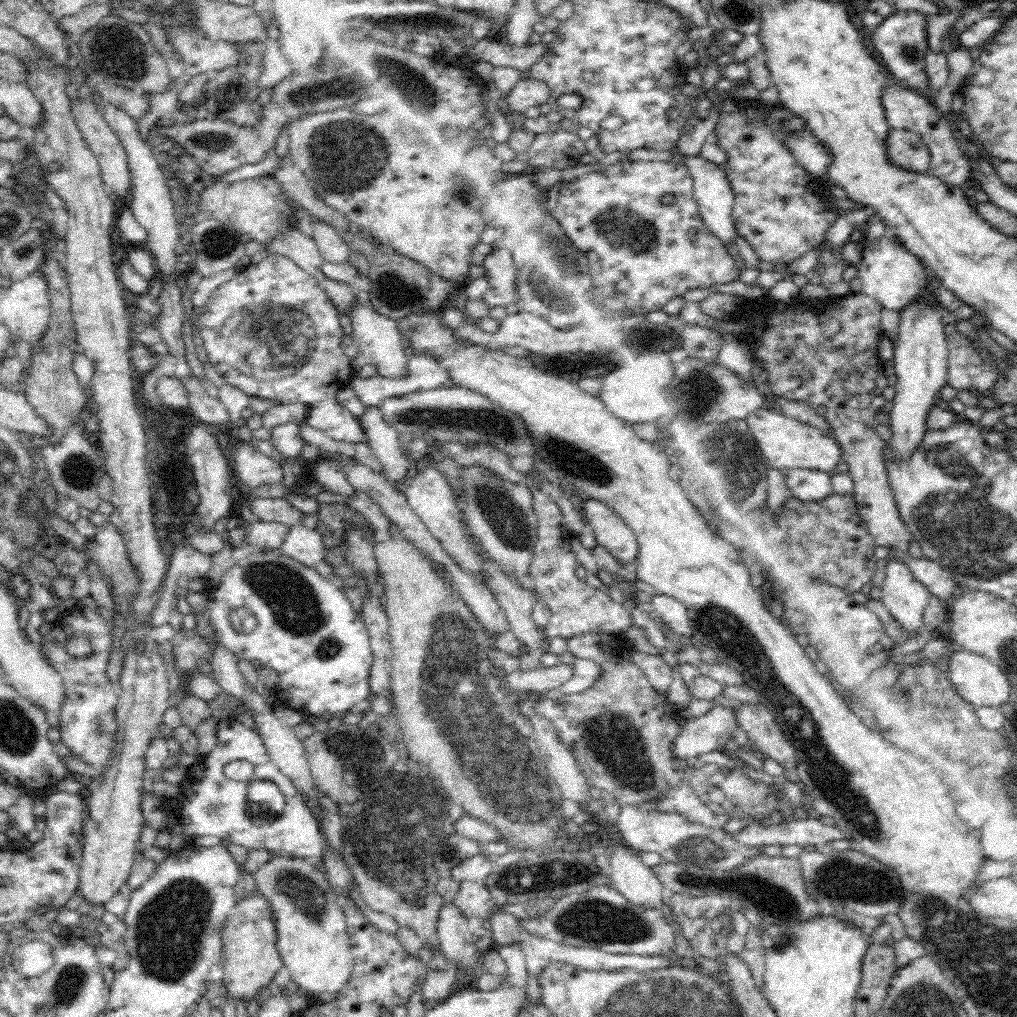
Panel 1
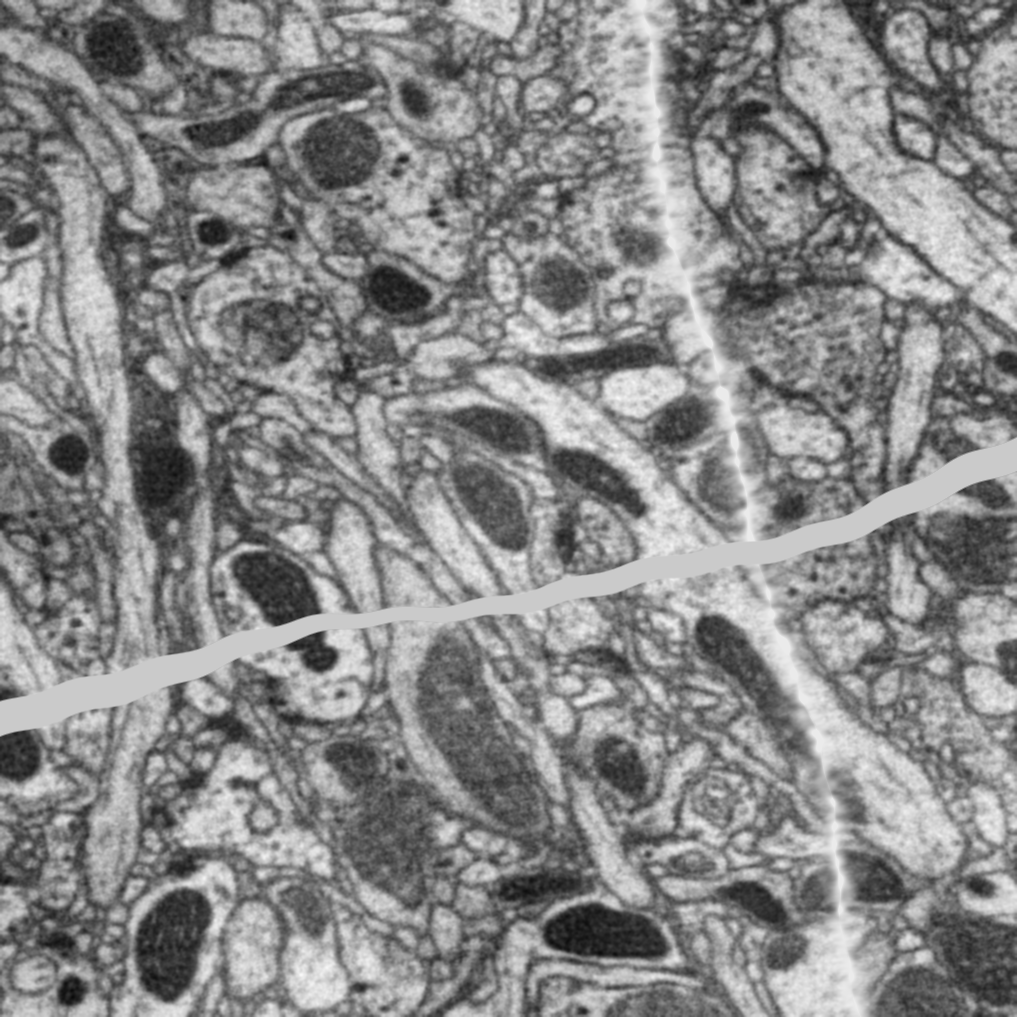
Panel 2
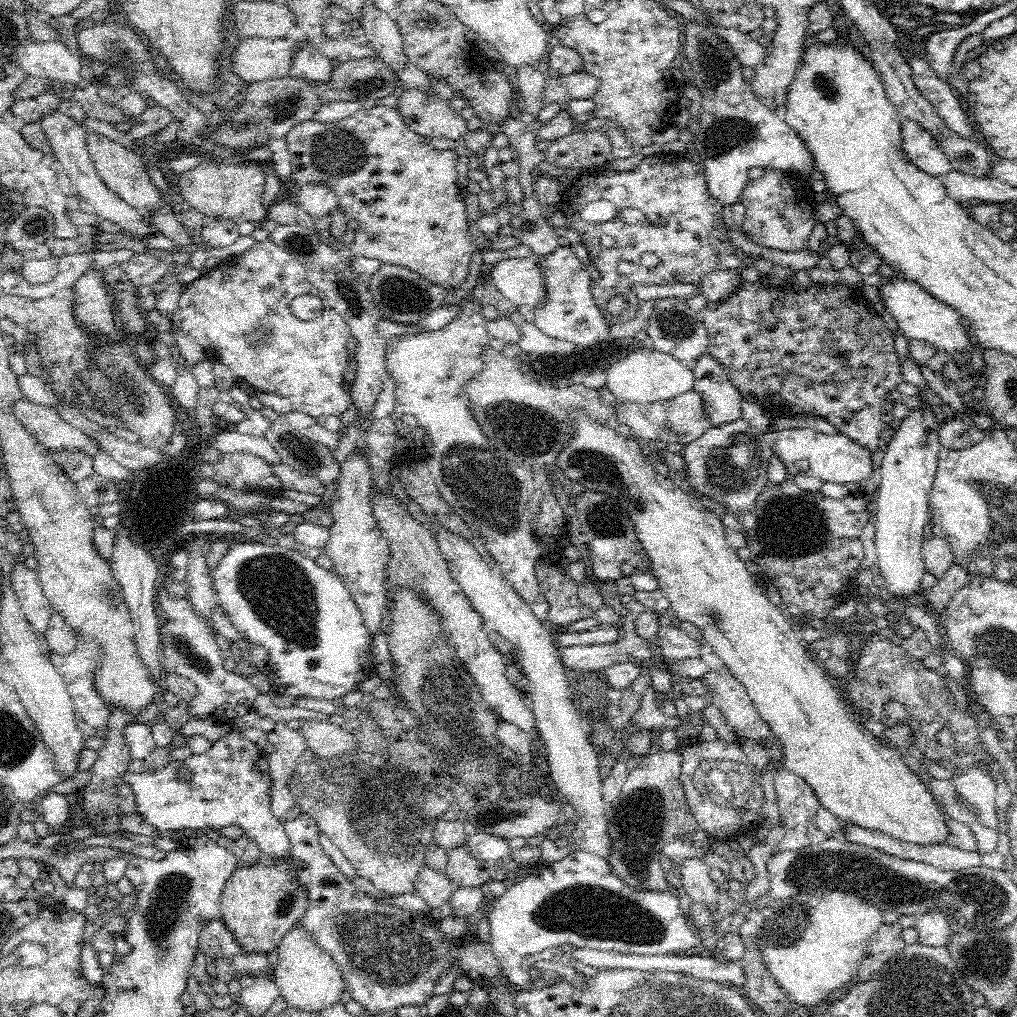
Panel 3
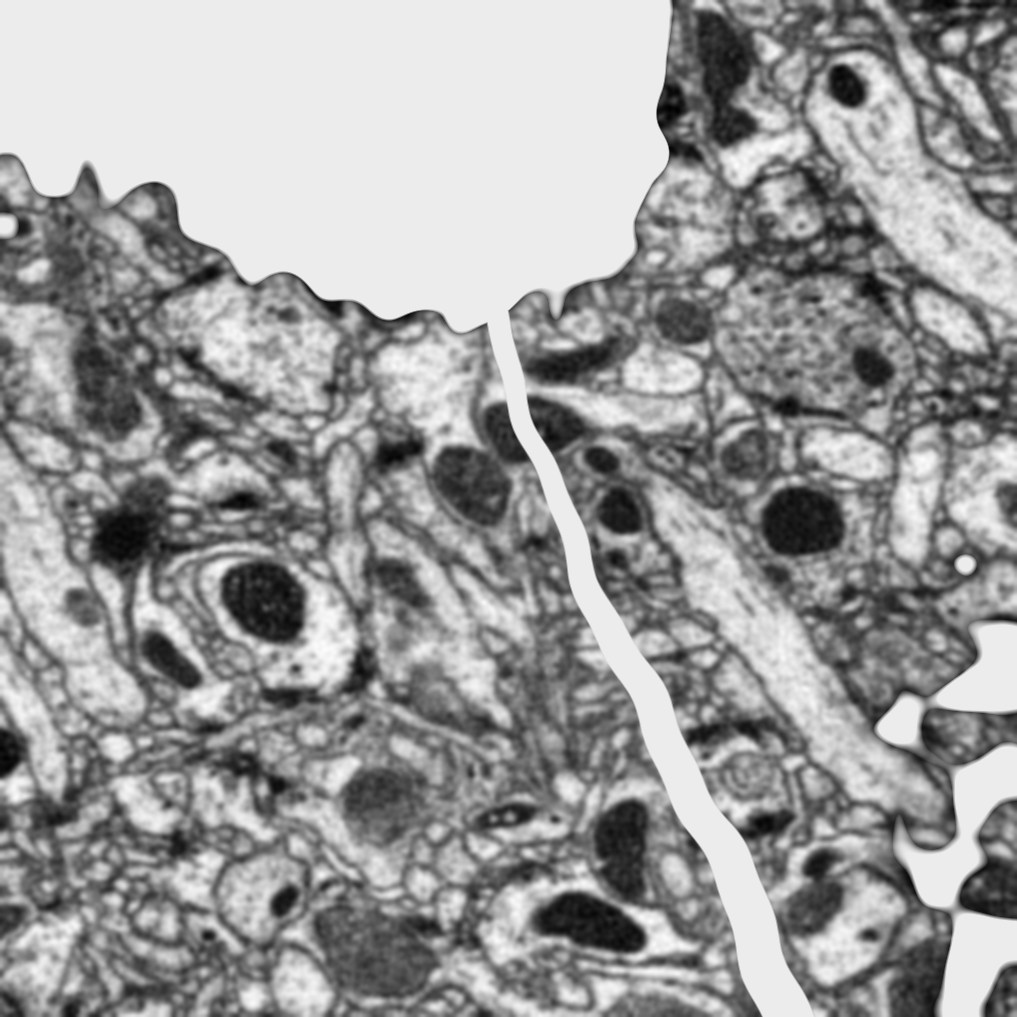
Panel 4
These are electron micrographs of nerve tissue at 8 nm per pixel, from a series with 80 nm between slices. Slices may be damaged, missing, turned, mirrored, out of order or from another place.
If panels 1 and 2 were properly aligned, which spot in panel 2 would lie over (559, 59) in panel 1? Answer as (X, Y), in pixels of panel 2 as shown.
(564, 62)

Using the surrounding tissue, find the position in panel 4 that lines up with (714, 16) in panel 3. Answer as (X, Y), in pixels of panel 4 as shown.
(724, 12)

